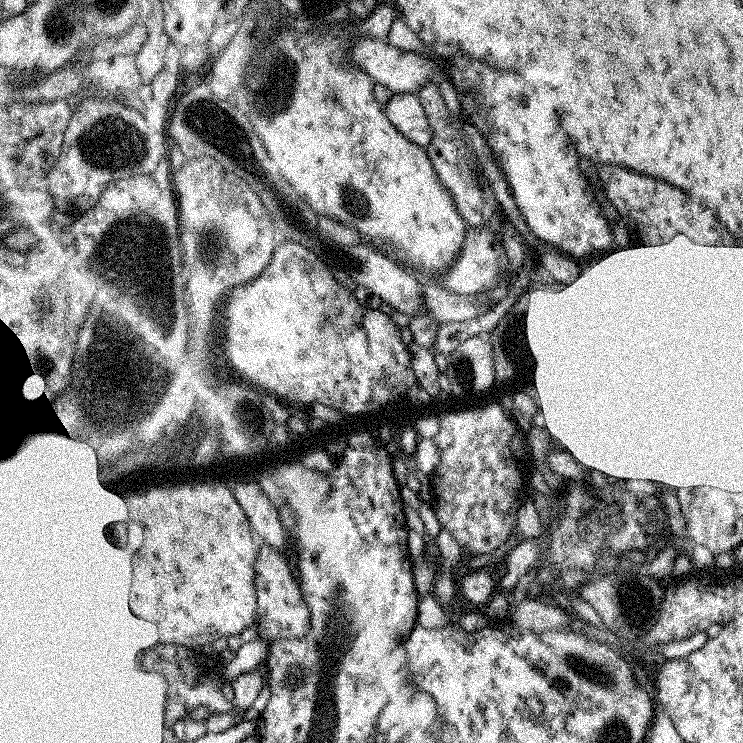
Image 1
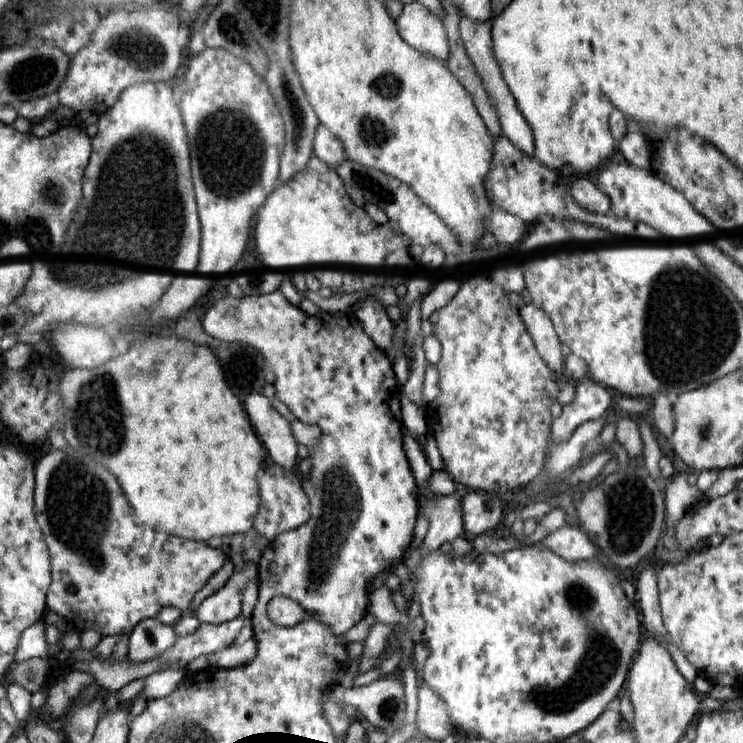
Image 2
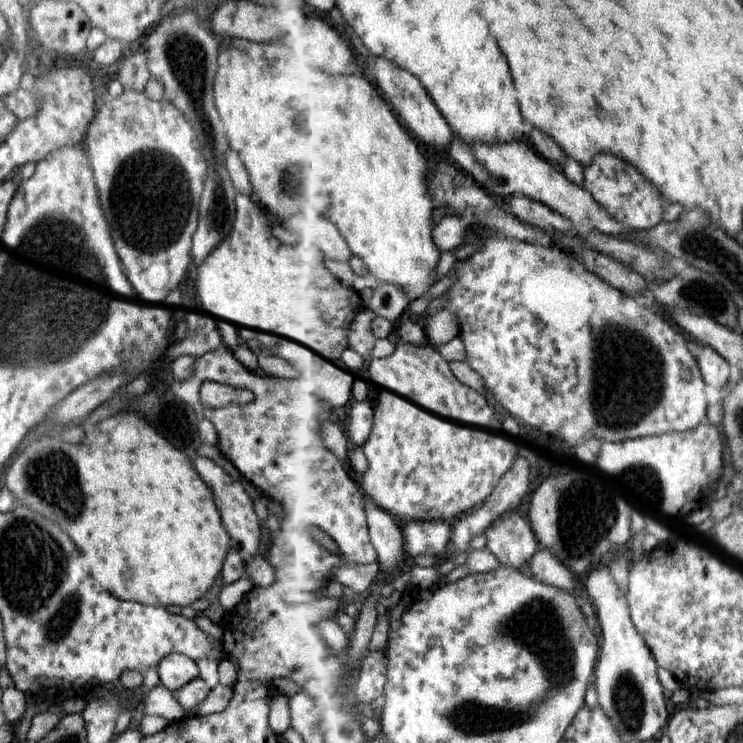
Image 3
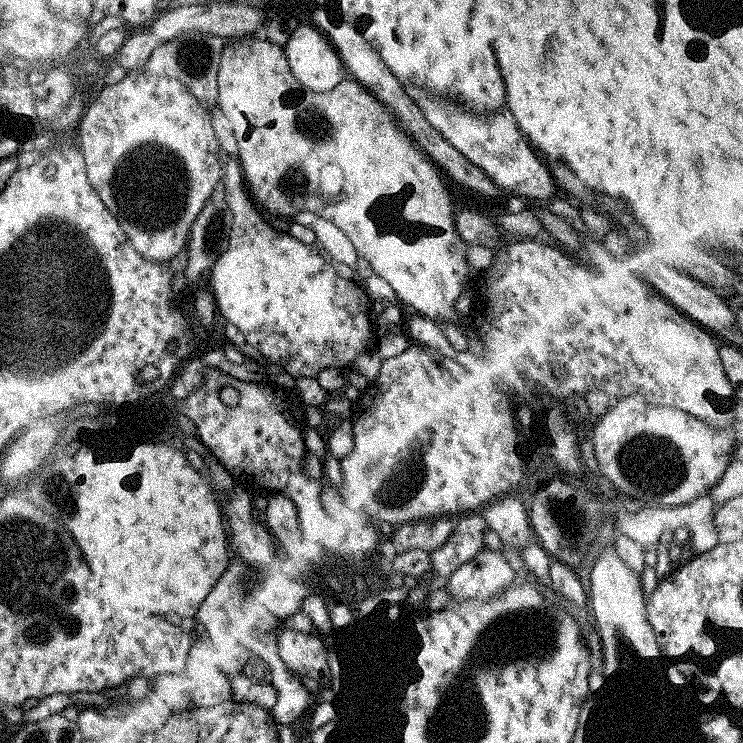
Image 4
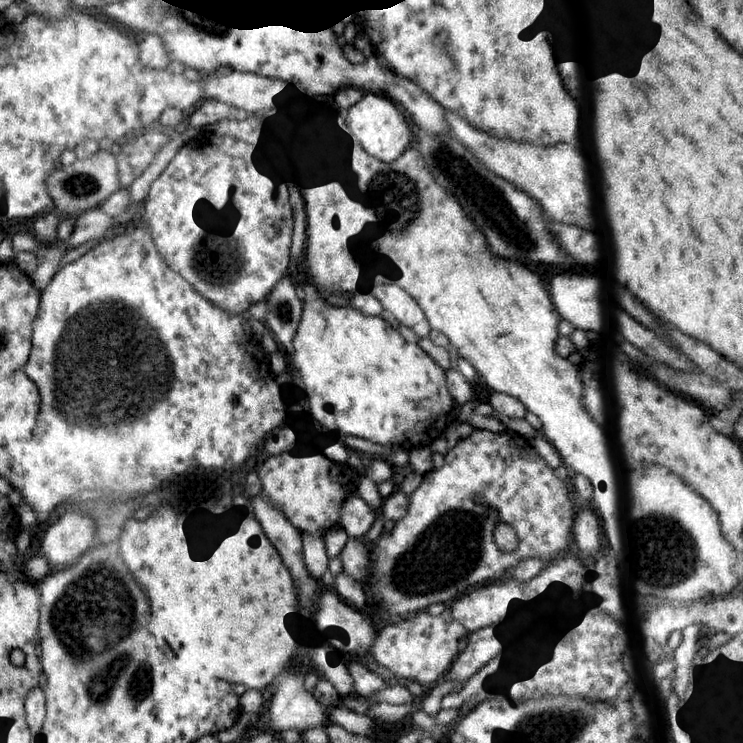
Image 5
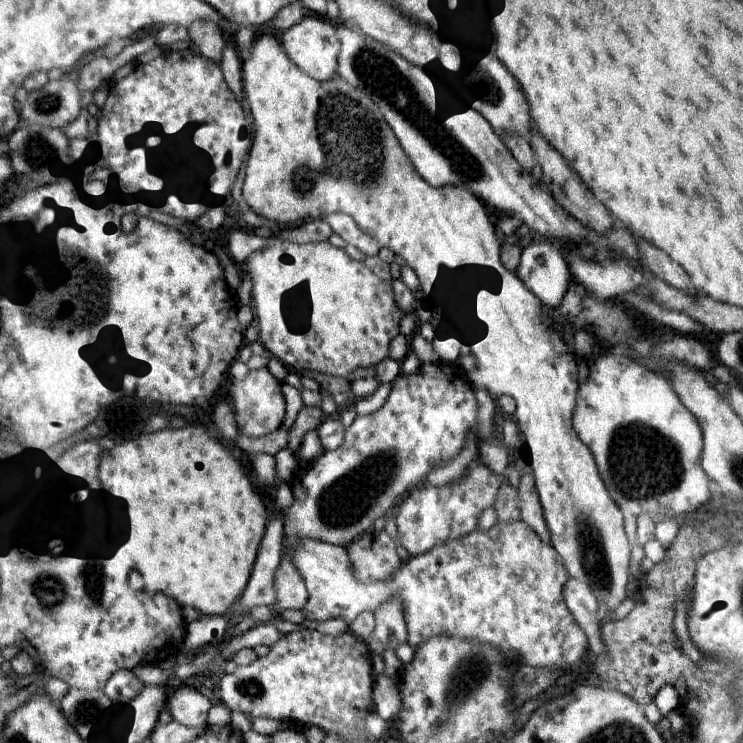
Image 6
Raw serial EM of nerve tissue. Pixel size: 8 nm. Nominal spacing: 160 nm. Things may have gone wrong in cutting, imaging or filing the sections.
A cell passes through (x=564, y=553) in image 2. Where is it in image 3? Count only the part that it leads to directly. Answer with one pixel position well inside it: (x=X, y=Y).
(x=544, y=565)

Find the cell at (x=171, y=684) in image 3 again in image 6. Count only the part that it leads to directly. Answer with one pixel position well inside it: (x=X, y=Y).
(x=189, y=707)

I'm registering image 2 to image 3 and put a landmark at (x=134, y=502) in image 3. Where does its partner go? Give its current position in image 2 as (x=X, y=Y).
(x=185, y=433)

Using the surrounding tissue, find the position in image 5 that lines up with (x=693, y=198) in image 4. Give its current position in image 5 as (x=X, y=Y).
(x=719, y=276)

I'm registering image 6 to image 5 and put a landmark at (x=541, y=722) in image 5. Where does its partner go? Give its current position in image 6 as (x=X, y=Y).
(x=478, y=646)

